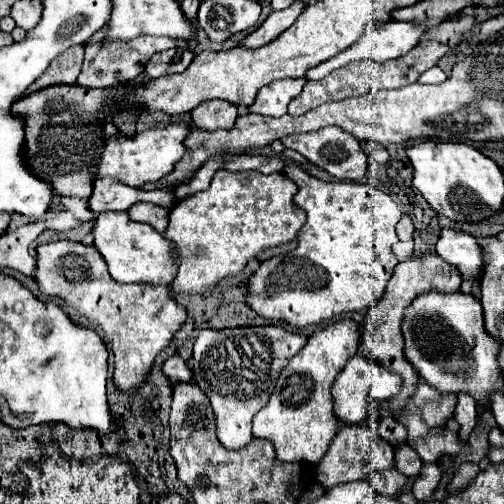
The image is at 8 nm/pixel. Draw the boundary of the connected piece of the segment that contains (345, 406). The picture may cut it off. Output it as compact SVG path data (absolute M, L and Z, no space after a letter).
M354 356L346 362L342 372L336 376L332 386L332 400L334 400L334 414L340 424L360 424L368 420L368 406L370 400L384 402L388 396L400 390L400 376L388 372L386 368L376 368L376 364L368 364L364 356Z

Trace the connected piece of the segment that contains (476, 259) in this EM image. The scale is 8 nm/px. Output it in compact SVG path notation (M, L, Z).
M440 226L440 240L436 244L436 252L438 256L452 264L460 274L462 274L462 280L470 280L474 284L472 288L472 296L474 298L480 298L480 280L482 280L482 272L484 272L484 252L482 252L482 246L478 244L478 240L468 234L468 232L458 232L454 228L448 228L448 226Z

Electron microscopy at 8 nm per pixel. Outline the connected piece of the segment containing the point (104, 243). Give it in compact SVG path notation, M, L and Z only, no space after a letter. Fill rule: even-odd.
M102 212L94 222L92 236L94 248L104 256L112 280L120 284L172 284L178 270L176 246L158 234L152 226L132 224L126 212Z

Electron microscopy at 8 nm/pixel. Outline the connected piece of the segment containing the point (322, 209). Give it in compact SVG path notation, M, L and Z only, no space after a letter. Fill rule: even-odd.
M286 166L284 176L296 182L298 194L294 196L294 204L302 208L308 216L306 224L296 234L296 248L286 256L274 256L270 260L260 262L260 268L250 276L246 286L246 306L268 320L286 322L294 328L304 328L310 324L320 324L332 320L334 316L346 312L360 312L370 308L376 300L380 300L394 266L398 264L392 246L398 242L396 224L402 218L400 206L384 194L382 190L360 184L360 182L324 182L300 170L298 166Z

